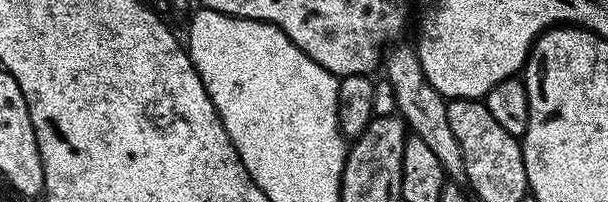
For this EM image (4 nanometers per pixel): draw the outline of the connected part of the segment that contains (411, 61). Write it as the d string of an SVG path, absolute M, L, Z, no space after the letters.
M391 45L384 55L384 78L392 84L392 92L396 92L397 113L406 123L409 133L428 144L429 150L436 155L436 160L440 160L447 179L459 184L465 183L464 152L460 152L460 144L452 133L452 124L448 124L447 99L436 92L428 76L424 76L424 64L420 64L417 49L413 45L402 45Z

